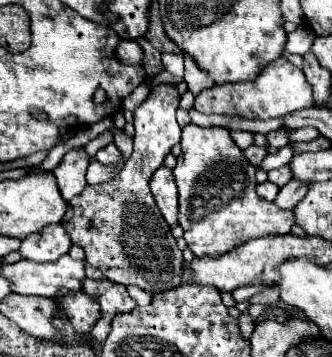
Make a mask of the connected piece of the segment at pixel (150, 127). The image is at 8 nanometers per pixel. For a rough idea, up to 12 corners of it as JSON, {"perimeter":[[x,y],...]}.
{"perimeter":[[175,85],[135,109],[135,149],[61,221],[105,279],[179,287],[183,253],[149,191],[181,139]]}

